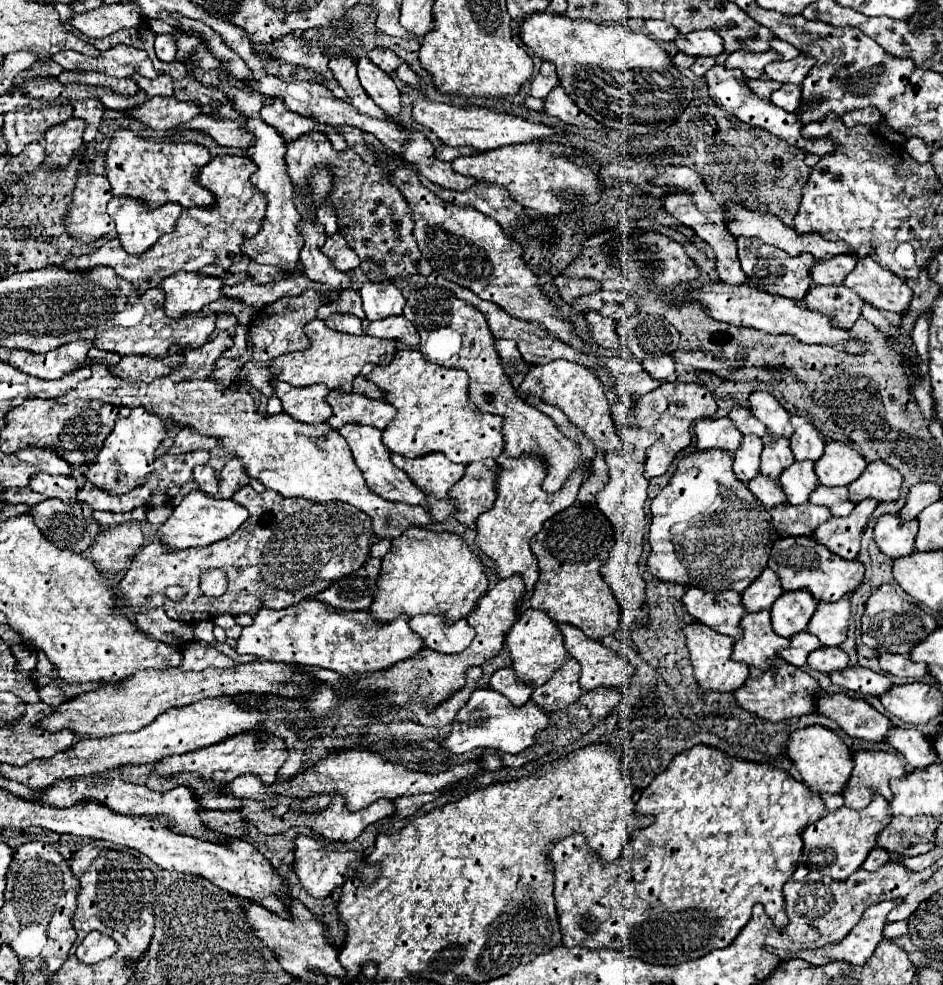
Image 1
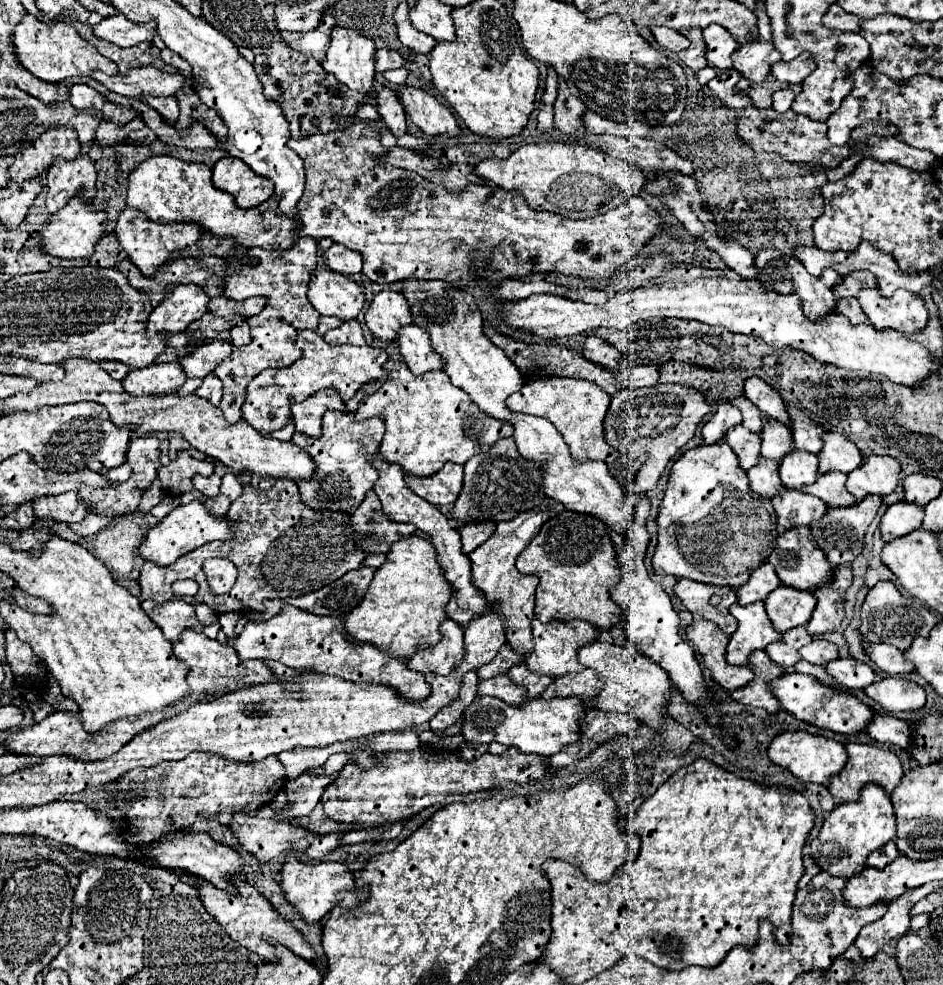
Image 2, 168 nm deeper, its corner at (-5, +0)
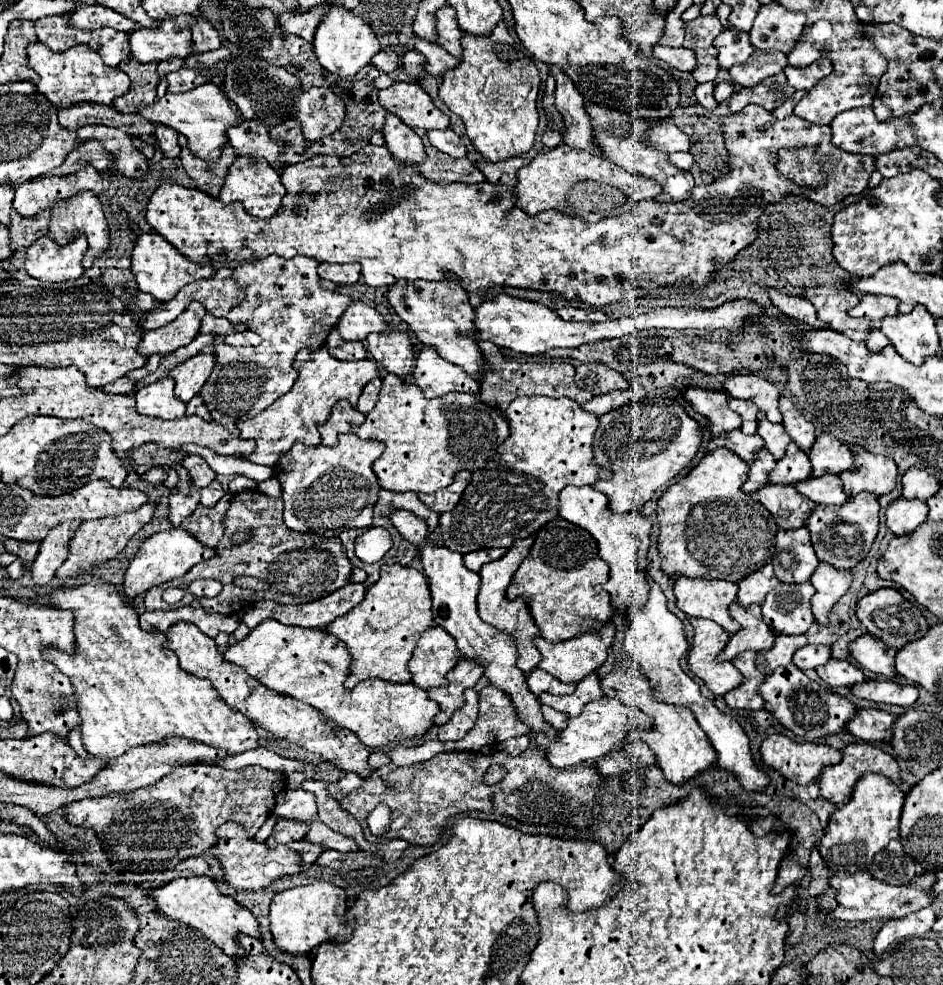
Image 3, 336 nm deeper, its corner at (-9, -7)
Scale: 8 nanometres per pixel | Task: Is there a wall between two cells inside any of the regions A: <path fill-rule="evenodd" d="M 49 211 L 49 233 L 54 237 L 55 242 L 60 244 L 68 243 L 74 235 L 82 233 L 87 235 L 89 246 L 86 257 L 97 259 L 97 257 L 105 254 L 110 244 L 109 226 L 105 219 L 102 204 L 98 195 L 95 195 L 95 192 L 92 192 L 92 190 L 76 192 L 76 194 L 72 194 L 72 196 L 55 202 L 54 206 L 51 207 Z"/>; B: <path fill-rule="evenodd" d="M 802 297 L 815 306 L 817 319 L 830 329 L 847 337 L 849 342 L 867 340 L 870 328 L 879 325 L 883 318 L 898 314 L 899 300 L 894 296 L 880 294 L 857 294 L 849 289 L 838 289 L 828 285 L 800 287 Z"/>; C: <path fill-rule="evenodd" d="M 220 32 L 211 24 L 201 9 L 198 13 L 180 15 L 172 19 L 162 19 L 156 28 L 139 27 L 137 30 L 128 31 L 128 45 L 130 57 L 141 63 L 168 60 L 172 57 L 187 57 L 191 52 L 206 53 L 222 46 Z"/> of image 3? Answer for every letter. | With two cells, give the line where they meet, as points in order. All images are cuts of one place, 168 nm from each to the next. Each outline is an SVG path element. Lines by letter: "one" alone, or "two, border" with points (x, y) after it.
A: one
B: two, border (859, 294), (855, 304), (847, 311), (848, 313), (856, 317), (865, 318), (875, 325)
C: two, border (195, 14), (195, 20), (190, 29), (193, 50)

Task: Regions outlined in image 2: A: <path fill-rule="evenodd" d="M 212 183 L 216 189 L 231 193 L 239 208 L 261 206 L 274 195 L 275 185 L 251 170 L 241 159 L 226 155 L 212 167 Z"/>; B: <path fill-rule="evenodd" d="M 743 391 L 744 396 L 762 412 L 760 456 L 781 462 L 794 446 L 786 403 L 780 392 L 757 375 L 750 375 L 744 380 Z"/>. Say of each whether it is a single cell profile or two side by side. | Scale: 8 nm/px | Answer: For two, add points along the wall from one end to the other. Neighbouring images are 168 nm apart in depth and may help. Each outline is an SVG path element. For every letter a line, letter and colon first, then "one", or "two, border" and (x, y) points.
A: one
B: two, border (762, 414), (768, 414), (787, 425)

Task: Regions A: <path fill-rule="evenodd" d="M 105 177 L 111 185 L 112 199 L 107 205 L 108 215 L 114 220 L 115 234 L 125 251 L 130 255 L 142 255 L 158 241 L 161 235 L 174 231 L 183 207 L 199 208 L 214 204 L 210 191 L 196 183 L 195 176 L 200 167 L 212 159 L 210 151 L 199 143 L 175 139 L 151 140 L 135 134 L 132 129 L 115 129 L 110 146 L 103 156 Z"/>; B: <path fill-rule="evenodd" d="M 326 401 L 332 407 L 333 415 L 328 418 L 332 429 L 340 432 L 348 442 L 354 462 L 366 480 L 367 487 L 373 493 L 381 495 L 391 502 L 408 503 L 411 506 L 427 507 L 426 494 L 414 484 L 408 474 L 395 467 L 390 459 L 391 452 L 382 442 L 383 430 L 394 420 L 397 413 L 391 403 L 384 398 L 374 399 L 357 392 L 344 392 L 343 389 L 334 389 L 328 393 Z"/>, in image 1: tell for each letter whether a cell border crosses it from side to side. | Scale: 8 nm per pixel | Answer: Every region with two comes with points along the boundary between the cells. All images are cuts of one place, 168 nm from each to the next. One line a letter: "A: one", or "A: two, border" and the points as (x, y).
A: two, border (113, 196), (126, 195), (137, 198), (148, 207), (173, 201), (182, 208)
B: two, border (337, 430), (345, 422), (357, 422), (376, 426), (382, 430)

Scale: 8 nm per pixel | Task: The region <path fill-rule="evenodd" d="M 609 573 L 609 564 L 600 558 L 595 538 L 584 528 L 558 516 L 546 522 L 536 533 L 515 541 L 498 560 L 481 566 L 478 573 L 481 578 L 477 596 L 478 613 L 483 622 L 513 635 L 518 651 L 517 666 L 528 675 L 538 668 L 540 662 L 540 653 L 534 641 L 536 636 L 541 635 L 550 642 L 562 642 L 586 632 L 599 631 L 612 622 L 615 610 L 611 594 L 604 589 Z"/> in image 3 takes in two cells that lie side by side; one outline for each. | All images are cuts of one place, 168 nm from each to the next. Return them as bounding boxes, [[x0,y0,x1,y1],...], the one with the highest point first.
[[508,516,615,642],[477,533,540,675]]

